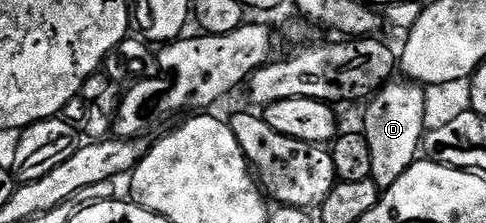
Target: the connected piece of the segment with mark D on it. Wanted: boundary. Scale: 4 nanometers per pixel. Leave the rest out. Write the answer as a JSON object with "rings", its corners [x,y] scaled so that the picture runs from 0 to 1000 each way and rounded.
{"rings":[[[813,354],[788,386],[753,457],[755,511],[747,525],[743,592],[755,619],[763,713],[767,713],[767,767],[761,807],[780,834],[782,852],[809,839],[833,767],[864,700],[870,605],[877,583],[874,480],[877,395],[856,381],[835,354]]]}

